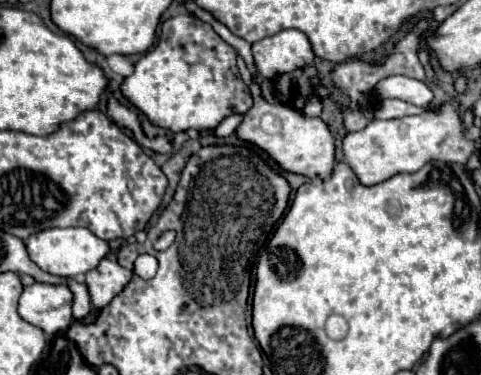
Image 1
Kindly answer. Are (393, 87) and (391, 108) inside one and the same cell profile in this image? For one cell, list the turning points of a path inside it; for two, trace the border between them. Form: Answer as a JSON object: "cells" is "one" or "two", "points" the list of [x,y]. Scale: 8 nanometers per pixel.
{"cells":"two","points":[[381,99],[400,99],[404,100],[404,102],[410,102],[410,104],[415,104],[419,107],[428,108]]}

